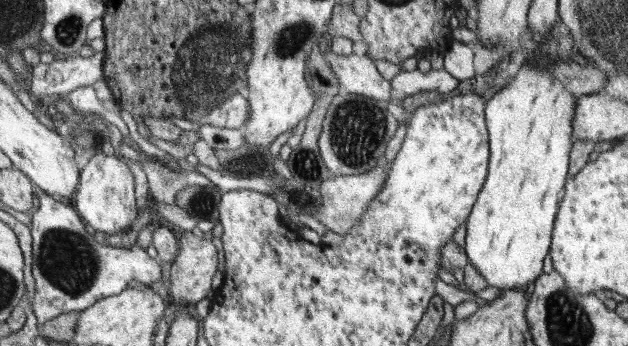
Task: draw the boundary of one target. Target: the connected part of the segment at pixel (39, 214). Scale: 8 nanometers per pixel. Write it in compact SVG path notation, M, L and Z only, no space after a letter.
M34 186L33 195L38 198L38 210L32 216L32 276L34 277L34 303L33 313L38 323L56 319L67 313L80 313L108 296L116 296L127 289L129 282L136 280L140 285L154 284L161 278L161 268L151 251L139 248L138 244L132 244L130 249L117 248L112 244L98 243L94 241L94 232L87 232L86 221L68 201L56 200L42 189Z

